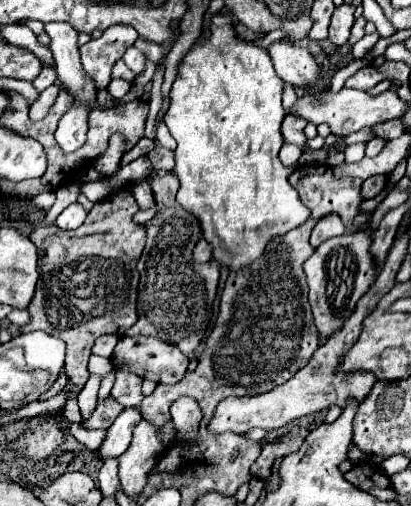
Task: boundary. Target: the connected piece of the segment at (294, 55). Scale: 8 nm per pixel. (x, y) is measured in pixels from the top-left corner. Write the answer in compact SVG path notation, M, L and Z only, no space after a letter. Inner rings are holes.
M279 40L269 46L269 56L273 60L277 76L283 82L301 86L305 90L317 88L319 66L307 48L295 46L287 40Z

